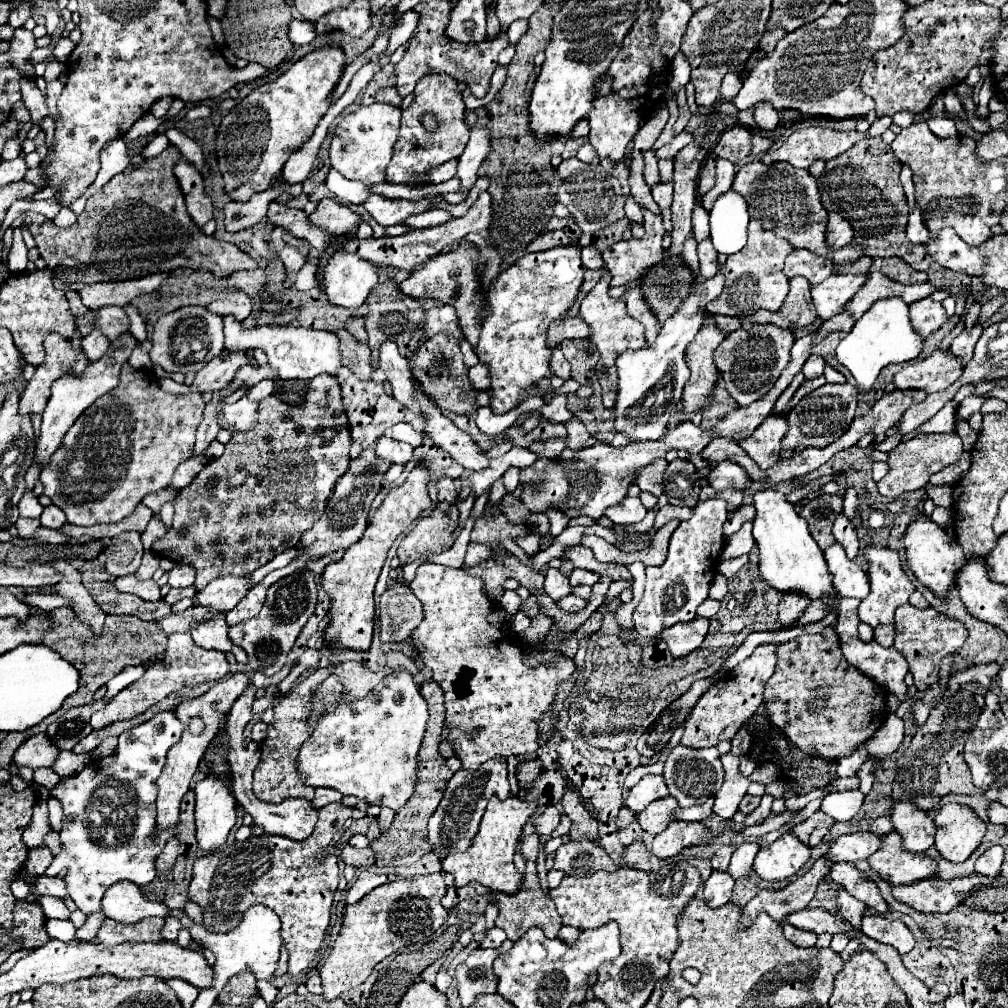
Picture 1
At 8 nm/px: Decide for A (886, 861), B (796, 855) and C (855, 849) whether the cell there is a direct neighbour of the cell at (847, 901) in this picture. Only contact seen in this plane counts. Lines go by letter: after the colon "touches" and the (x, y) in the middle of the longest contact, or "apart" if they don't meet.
A: apart
B: apart
C: apart

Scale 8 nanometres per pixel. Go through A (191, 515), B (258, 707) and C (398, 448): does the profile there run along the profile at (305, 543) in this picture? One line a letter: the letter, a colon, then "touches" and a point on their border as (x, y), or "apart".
A: touches (326, 502)
B: apart
C: touches (380, 458)

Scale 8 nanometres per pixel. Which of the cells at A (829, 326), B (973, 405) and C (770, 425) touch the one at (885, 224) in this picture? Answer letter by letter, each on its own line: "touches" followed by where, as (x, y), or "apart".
A: apart
B: apart
C: apart

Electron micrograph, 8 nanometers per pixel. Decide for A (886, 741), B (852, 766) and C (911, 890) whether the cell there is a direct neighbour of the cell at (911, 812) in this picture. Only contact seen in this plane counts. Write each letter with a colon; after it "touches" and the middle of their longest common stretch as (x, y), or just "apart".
A: apart
B: apart
C: apart

